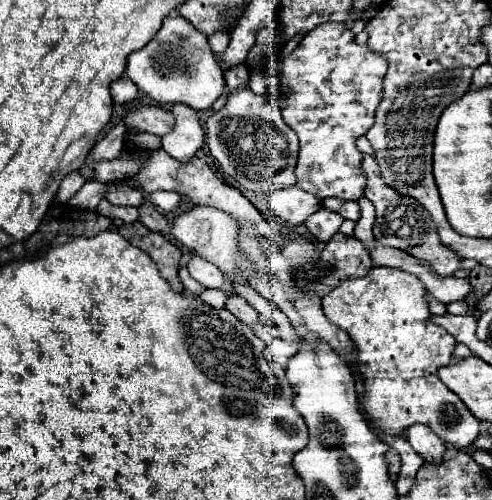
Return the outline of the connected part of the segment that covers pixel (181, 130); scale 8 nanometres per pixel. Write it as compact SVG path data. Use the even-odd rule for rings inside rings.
M174 104L172 114L176 118L176 126L172 132L162 136L162 148L178 162L188 162L196 156L196 152L204 146L204 132L198 120L196 110L188 106Z

